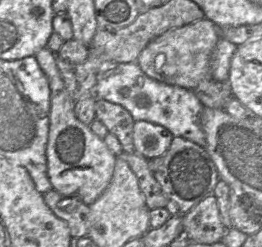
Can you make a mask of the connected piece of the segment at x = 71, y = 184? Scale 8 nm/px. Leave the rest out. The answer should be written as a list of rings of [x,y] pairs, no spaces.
[[[48,48],[38,51],[35,58],[45,73],[50,90],[50,122],[46,147],[47,173],[54,190],[67,197],[79,198],[91,205],[109,185],[116,156],[90,126],[79,121],[74,113],[74,101],[65,88],[56,63],[56,54]]]

